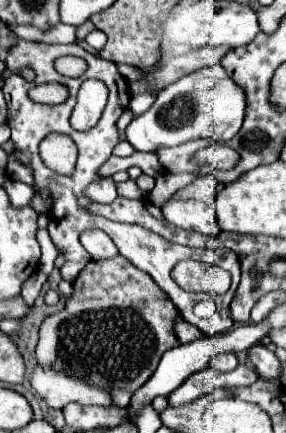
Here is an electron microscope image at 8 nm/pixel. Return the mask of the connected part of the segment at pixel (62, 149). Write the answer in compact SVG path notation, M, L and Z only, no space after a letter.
M49 134L39 144L39 156L49 170L71 176L77 164L77 144L65 134Z

